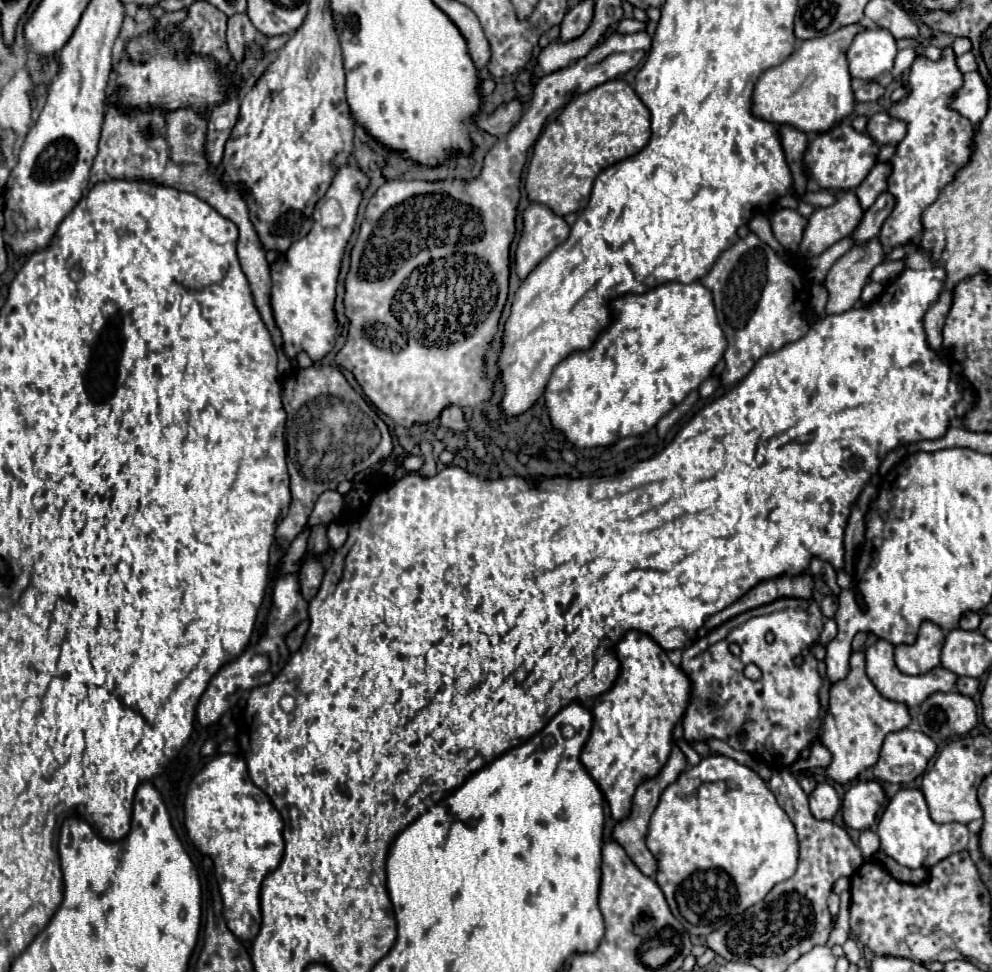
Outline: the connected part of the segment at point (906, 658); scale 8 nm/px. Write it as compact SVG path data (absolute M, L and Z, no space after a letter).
M924 621L918 629L916 641L912 645L896 645L894 659L902 673L906 675L922 675L940 665L940 651L944 645L942 629L932 623Z

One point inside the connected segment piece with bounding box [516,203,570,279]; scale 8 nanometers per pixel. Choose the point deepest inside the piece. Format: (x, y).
(543, 230)

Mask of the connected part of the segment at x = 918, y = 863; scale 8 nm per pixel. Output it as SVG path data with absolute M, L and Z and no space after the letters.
M900 789L886 805L880 821L878 821L880 849L896 859L900 865L916 869L916 867L932 867L934 863L946 859L952 853L964 851L968 843L968 829L962 823L934 823L928 815L928 807L920 789Z

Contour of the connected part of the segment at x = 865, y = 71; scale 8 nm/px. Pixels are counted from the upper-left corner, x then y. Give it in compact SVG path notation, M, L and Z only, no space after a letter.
M864 29L848 49L850 75L872 81L890 71L896 57L896 39L886 29Z

